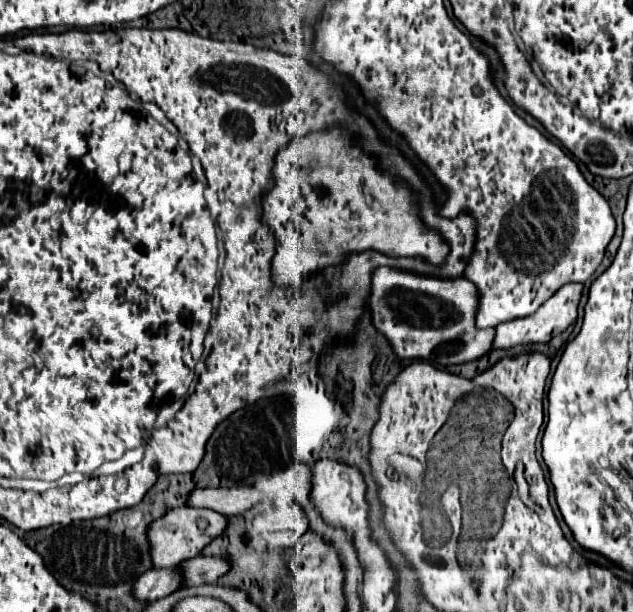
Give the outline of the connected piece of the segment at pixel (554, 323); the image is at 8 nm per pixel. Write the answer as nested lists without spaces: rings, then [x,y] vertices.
[[[568,283],[562,289],[558,289],[536,313],[532,313],[528,319],[512,319],[506,323],[500,323],[496,327],[496,339],[494,339],[494,349],[500,347],[514,347],[514,345],[526,345],[526,343],[548,343],[552,339],[554,329],[558,329],[558,333],[566,331],[578,317],[578,305],[580,305],[580,297],[582,297],[582,289],[584,285],[580,283]]]

